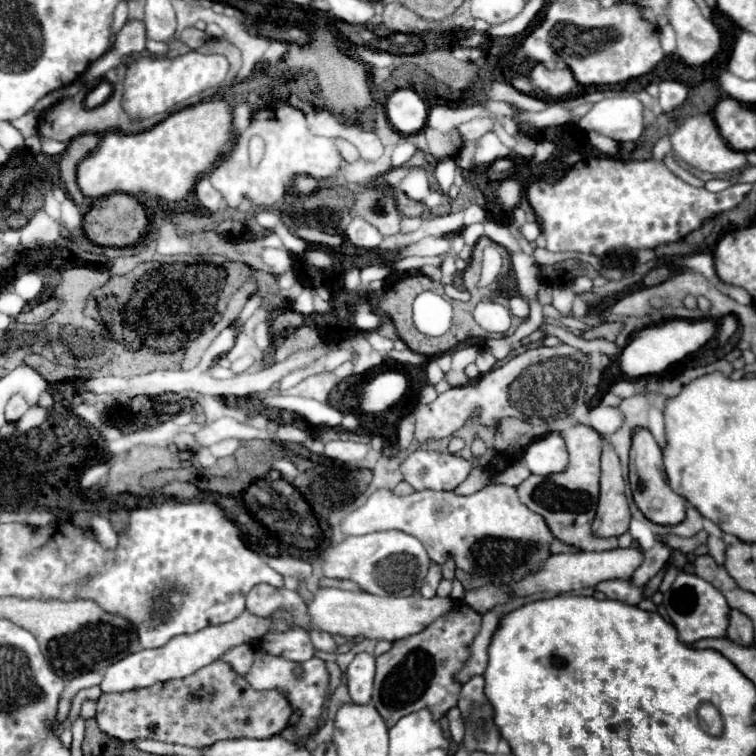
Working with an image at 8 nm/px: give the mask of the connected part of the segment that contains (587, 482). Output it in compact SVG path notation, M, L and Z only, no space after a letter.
M573 425L563 433L569 453L569 465L561 473L553 473L547 477L529 475L521 485L517 485L517 493L523 505L531 511L539 513L555 539L577 547L581 551L609 551L615 547L613 539L597 537L591 531L591 523L597 511L599 497L599 457L601 457L601 437L595 429L587 425Z

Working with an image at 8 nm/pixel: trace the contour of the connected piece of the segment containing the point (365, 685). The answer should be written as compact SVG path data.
M359 653L347 669L347 683L351 701L357 705L365 705L371 701L375 677L375 657L369 653Z

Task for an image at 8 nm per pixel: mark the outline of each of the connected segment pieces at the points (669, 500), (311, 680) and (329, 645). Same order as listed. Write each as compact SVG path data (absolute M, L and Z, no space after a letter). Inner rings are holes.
M635 429L633 431L633 445L631 445L631 461L629 461L629 483L633 491L633 499L637 507L643 511L647 519L659 525L675 525L685 519L685 499L677 495L665 477L665 469L661 465L661 447L657 445L655 437L649 429Z
M255 647L255 663L253 663L251 671L245 675L245 679L249 681L249 685L253 685L253 689L281 689L289 697L291 707L301 713L301 717L297 721L297 733L299 735L309 735L317 727L325 697L327 697L327 685L329 685L329 673L327 673L325 663L321 659L313 657L305 663L293 663L293 661L283 659L283 657L269 655L267 651ZM295 667L303 667L301 677L297 677L293 673Z
M309 631L309 637L315 645L315 649L319 651L327 651L327 653L333 653L335 651L335 641L333 641L333 635L329 633L321 633L321 631Z

